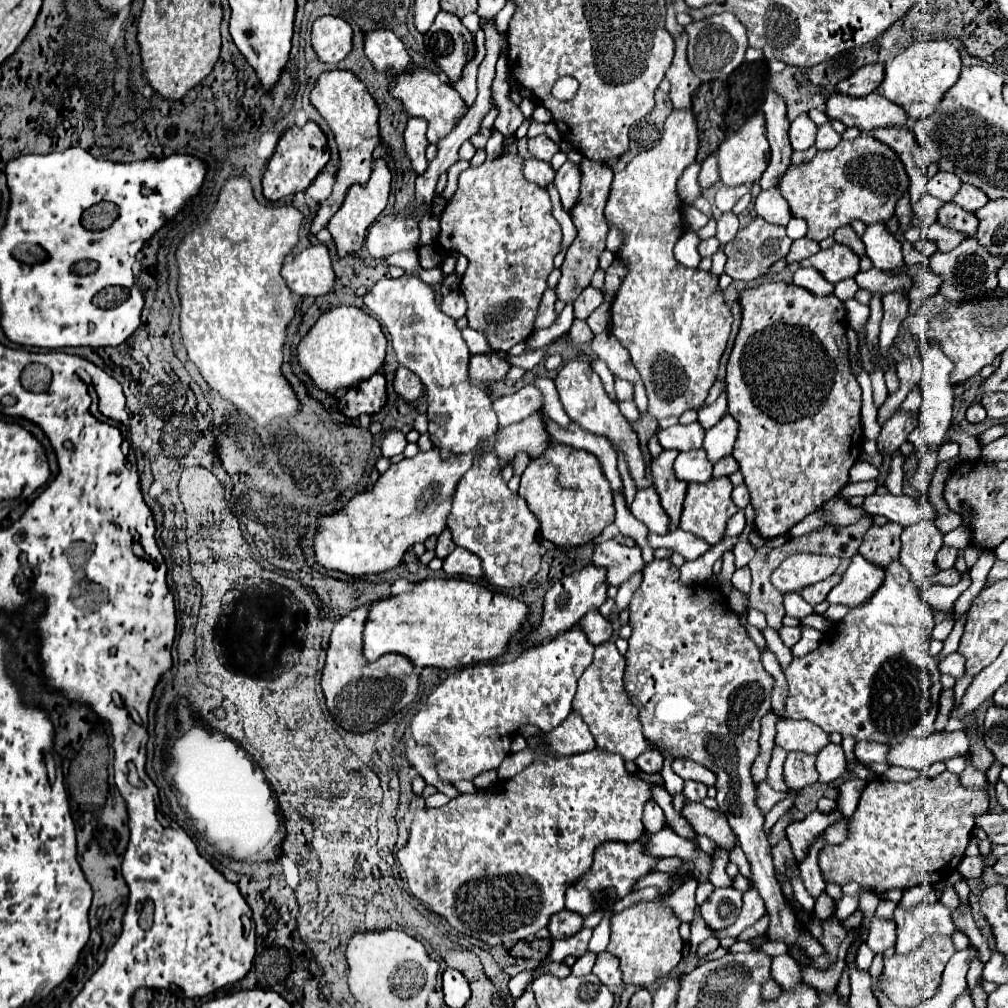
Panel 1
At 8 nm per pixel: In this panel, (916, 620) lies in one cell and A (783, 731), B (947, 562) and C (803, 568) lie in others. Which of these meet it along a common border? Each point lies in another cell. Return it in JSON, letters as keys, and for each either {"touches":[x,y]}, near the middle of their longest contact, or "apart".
{"A":{"touches":[811,722]},"B":"apart","C":"apart"}

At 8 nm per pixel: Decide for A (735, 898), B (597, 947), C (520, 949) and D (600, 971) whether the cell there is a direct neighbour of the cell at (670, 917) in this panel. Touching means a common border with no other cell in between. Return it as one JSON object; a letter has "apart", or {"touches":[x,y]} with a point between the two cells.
{"A":"apart","B":{"touches":[609,931]},"C":"apart","D":{"touches":[618,963]}}

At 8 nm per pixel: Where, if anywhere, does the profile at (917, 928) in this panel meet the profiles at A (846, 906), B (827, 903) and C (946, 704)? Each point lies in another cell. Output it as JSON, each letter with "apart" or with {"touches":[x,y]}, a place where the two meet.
{"A":"apart","B":"apart","C":"apart"}

